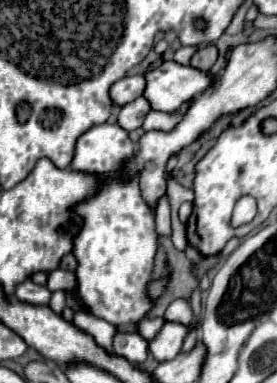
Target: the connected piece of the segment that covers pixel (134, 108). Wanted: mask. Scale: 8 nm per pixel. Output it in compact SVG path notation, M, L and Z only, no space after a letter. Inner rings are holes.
M140 96L134 102L122 106L122 112L118 116L118 126L122 126L124 130L136 130L142 126L148 112L150 112L148 100L144 96Z

